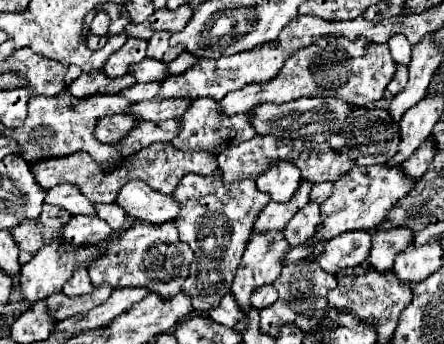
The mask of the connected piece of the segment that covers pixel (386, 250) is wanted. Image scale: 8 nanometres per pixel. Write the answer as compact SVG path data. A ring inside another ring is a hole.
M397 227L395 231L381 231L373 233L373 247L369 253L369 263L375 271L391 271L393 259L399 251L405 251L405 247L413 241L413 233Z

